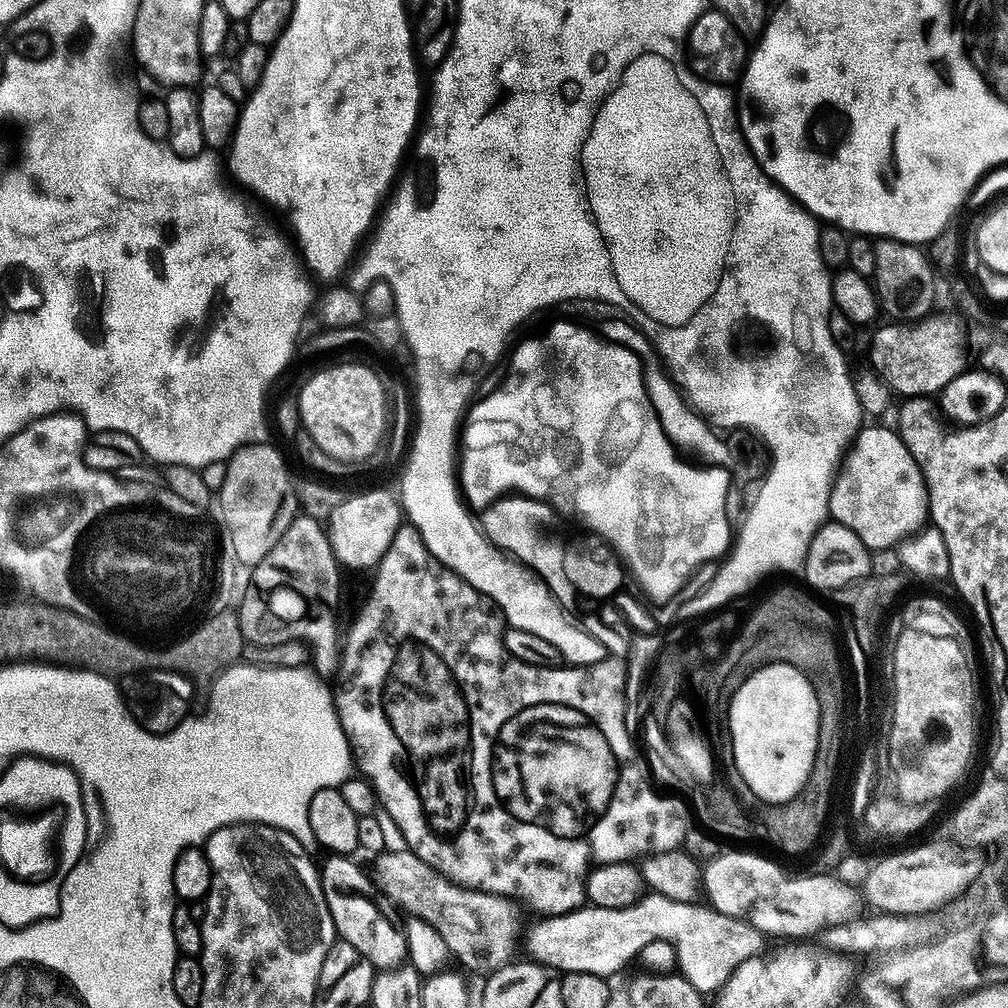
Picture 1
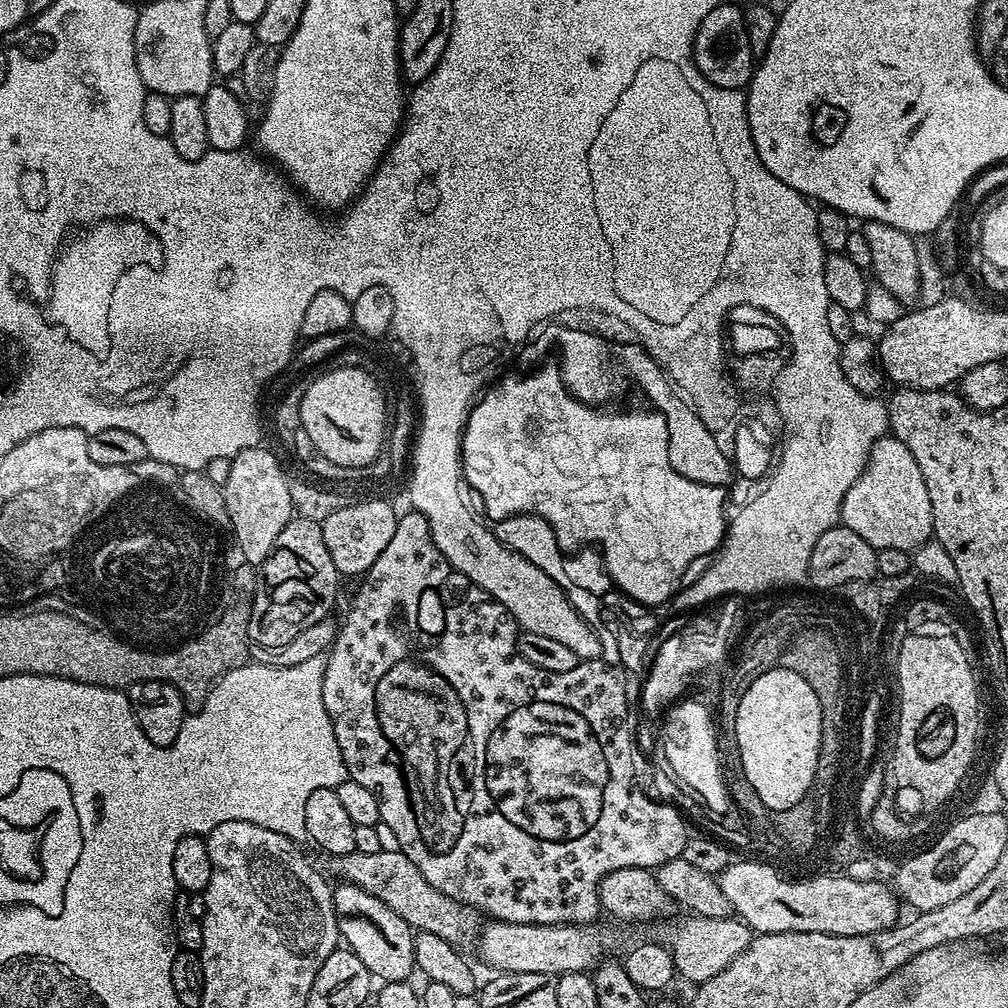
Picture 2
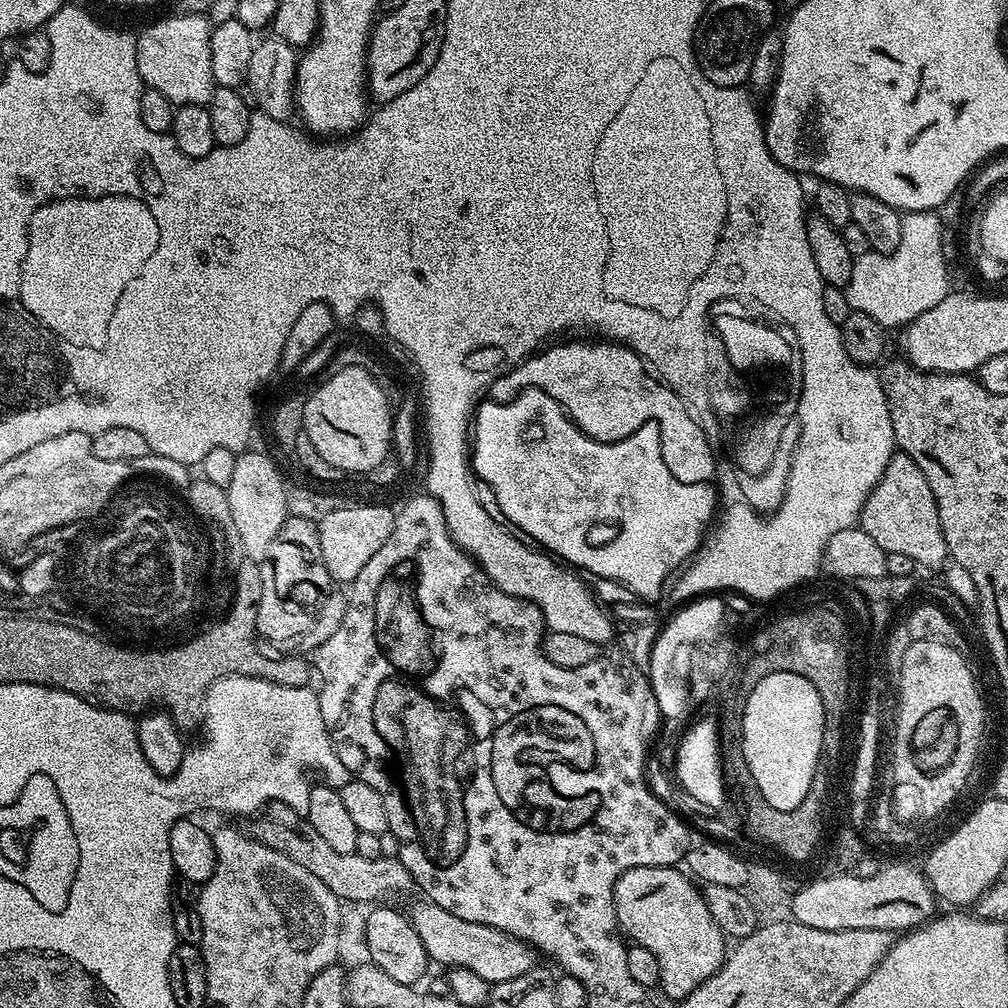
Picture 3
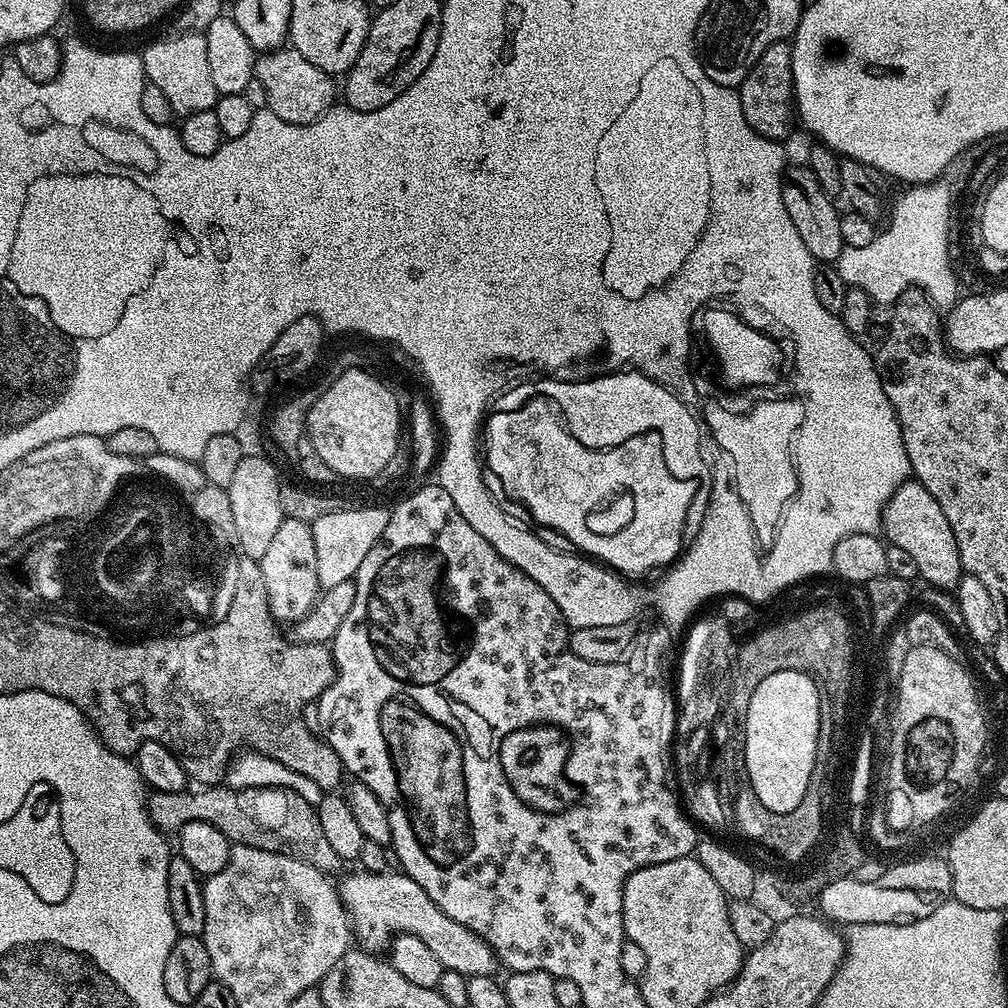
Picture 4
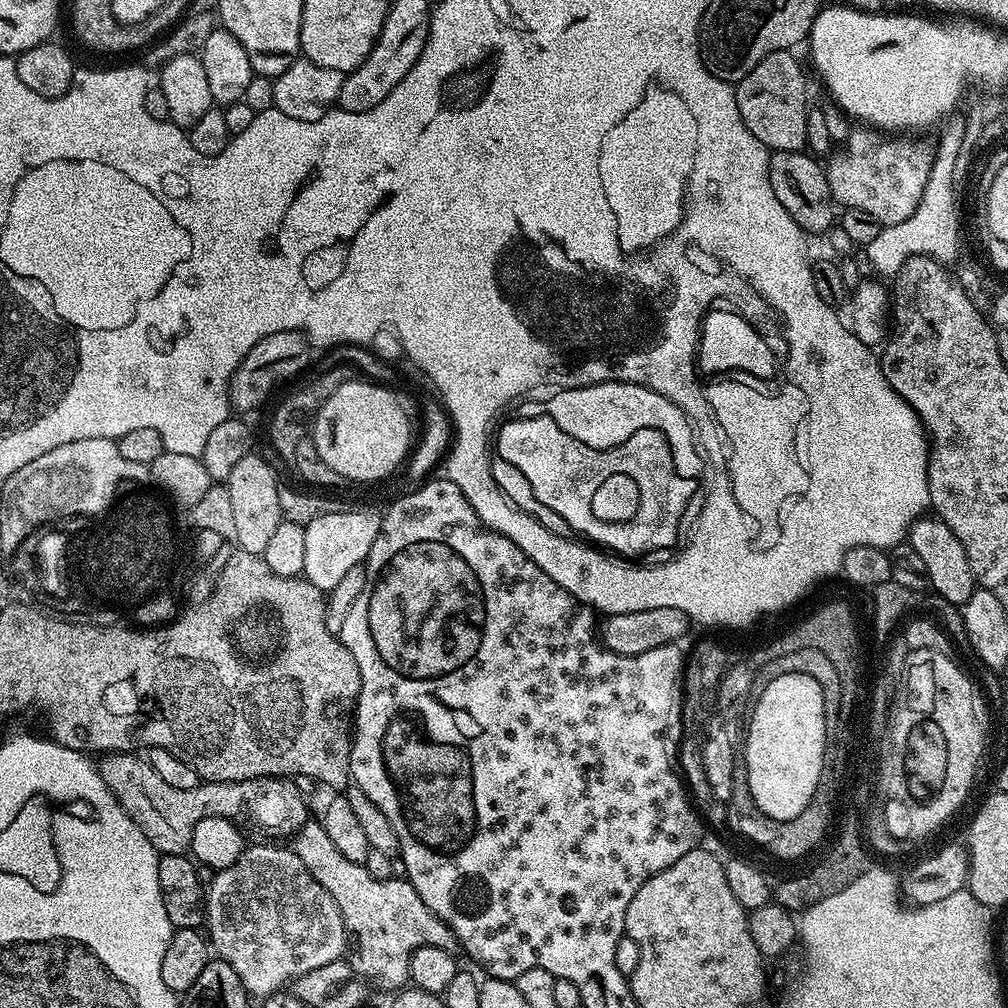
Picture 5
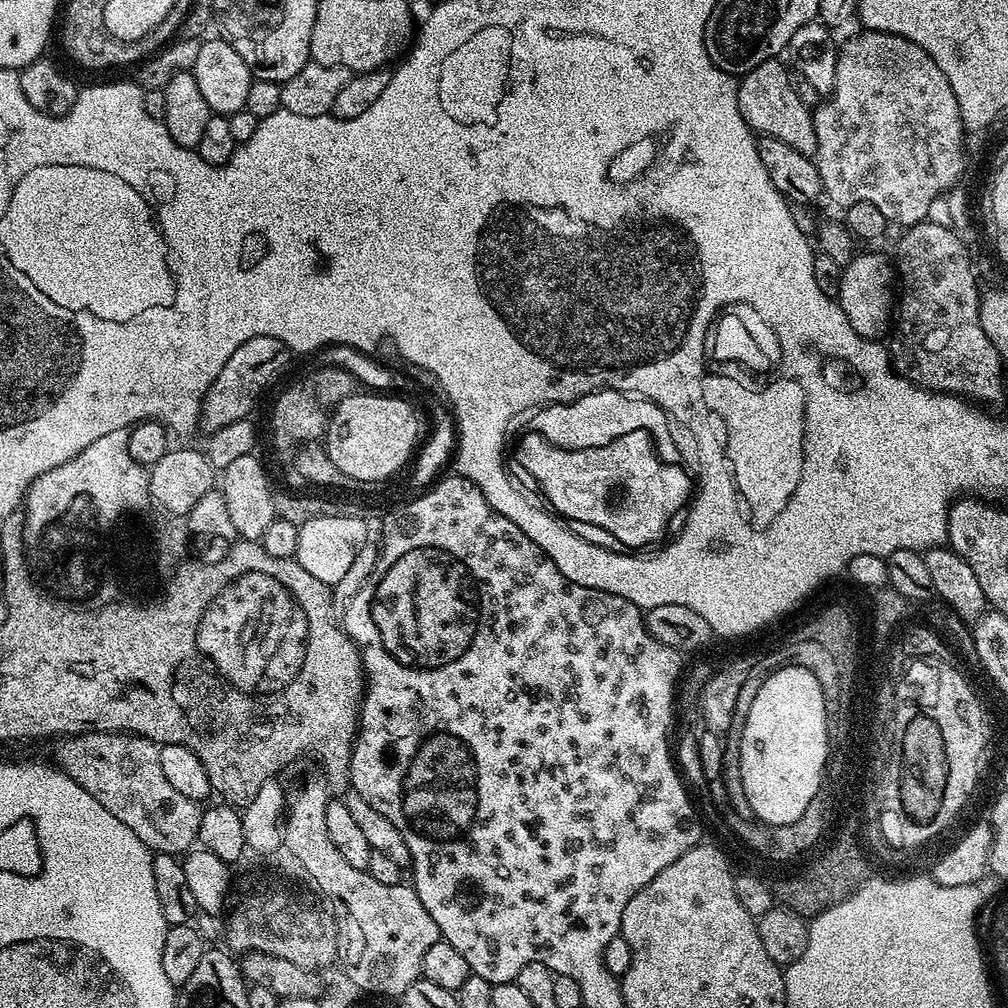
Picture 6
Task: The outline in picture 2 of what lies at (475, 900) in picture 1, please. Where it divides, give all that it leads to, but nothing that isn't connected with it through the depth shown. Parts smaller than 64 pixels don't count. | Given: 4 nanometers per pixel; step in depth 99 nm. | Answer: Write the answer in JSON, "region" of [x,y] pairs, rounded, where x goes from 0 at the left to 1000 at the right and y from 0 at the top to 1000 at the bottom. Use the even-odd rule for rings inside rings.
{"region":[[[351,844],[342,849],[325,849],[323,855],[325,855],[326,863],[334,869],[332,871],[334,874],[355,879],[359,883],[363,883],[363,887],[371,887],[371,891],[375,891],[375,895],[387,899],[387,903],[391,903],[391,907],[395,907],[395,911],[399,911],[413,925],[435,927],[435,931],[442,931],[442,935],[446,935],[457,942],[464,942],[467,937],[469,939],[473,936],[478,920],[477,906],[464,897],[459,897],[438,887],[438,883],[431,883],[431,879],[427,879],[427,875],[423,875],[423,871],[419,871],[415,859],[411,859],[411,855],[407,855],[407,851],[403,851],[401,845],[377,844],[375,847],[359,847]]]}

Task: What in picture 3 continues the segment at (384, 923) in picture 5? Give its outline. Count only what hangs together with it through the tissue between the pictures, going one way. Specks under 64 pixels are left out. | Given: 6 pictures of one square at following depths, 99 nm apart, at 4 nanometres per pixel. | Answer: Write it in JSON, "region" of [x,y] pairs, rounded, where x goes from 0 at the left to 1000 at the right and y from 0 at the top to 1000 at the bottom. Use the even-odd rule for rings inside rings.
{"region":[[[420,896],[410,899],[407,912],[411,923],[415,923],[415,931],[419,931],[419,938],[423,938],[426,953],[433,955],[434,952],[444,960],[465,960],[470,962],[470,966],[482,970],[482,974],[487,977],[514,970],[514,966],[522,966],[522,962],[533,959],[534,945],[522,934],[498,923],[490,923],[490,919],[462,915],[462,911],[450,911],[446,903],[438,903],[438,899],[434,897]]]}

